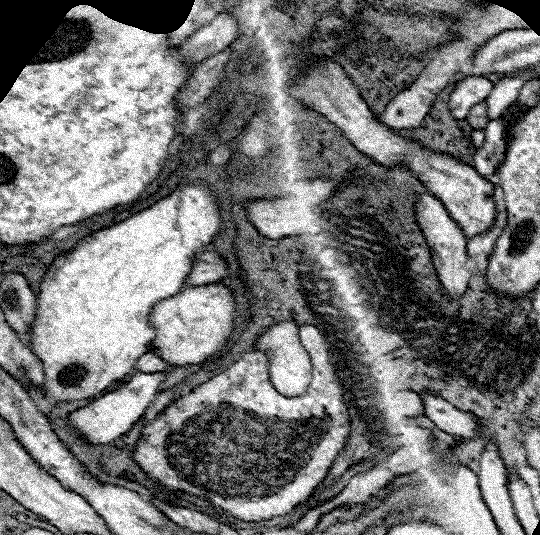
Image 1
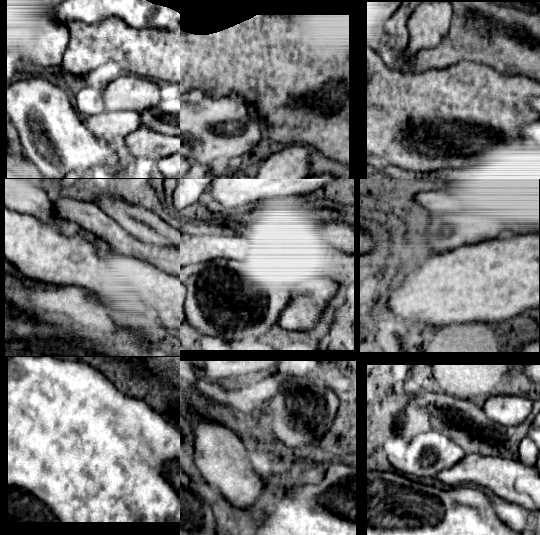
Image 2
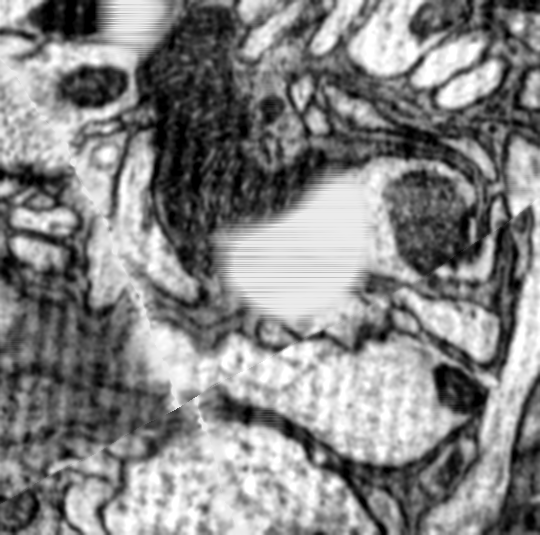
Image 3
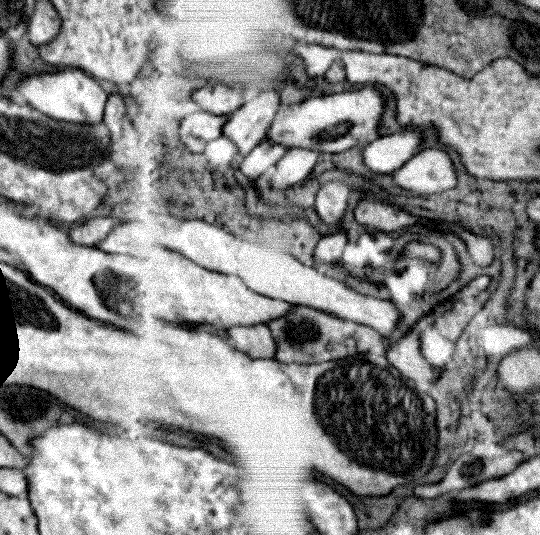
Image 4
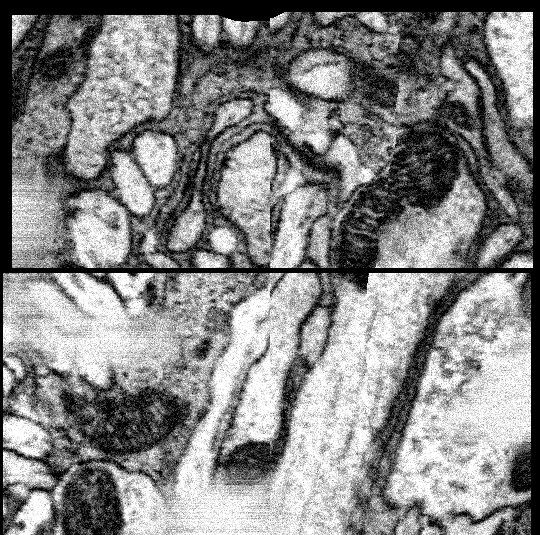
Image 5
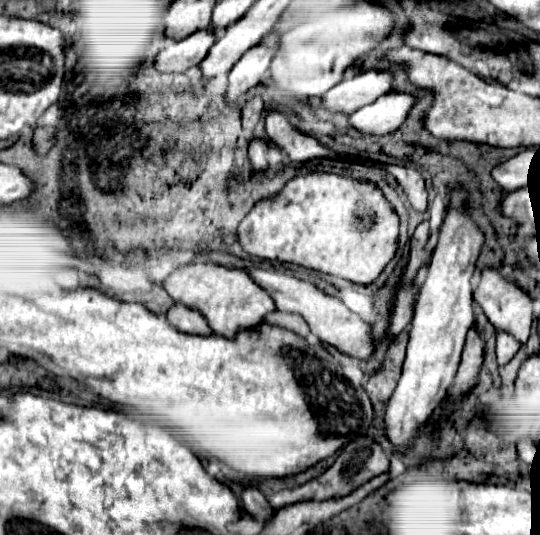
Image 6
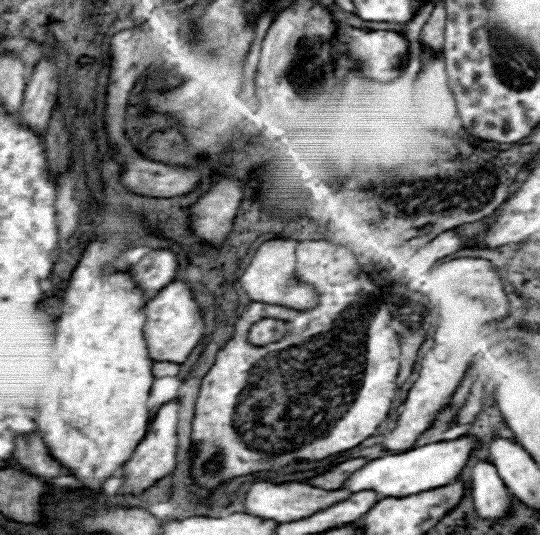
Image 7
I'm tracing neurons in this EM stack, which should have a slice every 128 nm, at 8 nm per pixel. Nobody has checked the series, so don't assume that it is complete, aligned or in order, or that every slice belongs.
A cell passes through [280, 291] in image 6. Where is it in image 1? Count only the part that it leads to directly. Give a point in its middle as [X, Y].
[111, 414]

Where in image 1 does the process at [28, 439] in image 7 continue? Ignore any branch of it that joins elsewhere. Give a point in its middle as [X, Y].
[134, 521]

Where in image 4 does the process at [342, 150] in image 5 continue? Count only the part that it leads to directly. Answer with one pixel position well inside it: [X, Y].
[406, 355]

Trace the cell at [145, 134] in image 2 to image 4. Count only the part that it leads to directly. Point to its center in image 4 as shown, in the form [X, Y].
[253, 122]

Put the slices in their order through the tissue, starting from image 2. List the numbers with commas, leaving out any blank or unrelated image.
2, 4, 5, 6, 3, 1, 7

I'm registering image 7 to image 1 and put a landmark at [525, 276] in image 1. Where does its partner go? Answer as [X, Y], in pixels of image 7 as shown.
[445, 79]

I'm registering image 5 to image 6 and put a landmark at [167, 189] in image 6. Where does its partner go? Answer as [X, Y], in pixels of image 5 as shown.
[210, 341]

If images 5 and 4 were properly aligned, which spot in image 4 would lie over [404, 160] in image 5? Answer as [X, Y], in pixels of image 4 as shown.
[418, 427]

